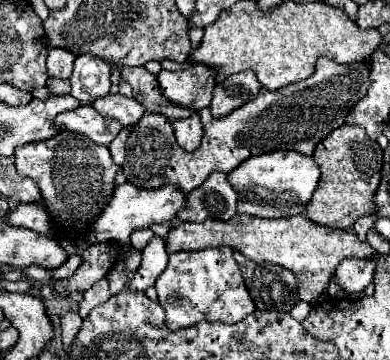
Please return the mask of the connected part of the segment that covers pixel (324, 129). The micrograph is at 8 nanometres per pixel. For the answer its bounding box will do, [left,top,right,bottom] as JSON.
[124,59,370,193]

